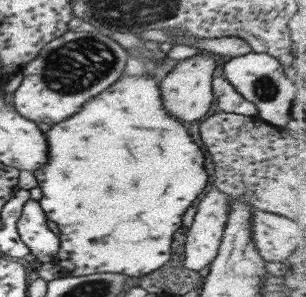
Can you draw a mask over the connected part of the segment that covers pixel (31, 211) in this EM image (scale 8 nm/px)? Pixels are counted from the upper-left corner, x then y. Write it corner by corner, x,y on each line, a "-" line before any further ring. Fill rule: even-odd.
27,199
16,223
20,240
40,263
51,262
59,249
59,238
49,227
37,200

